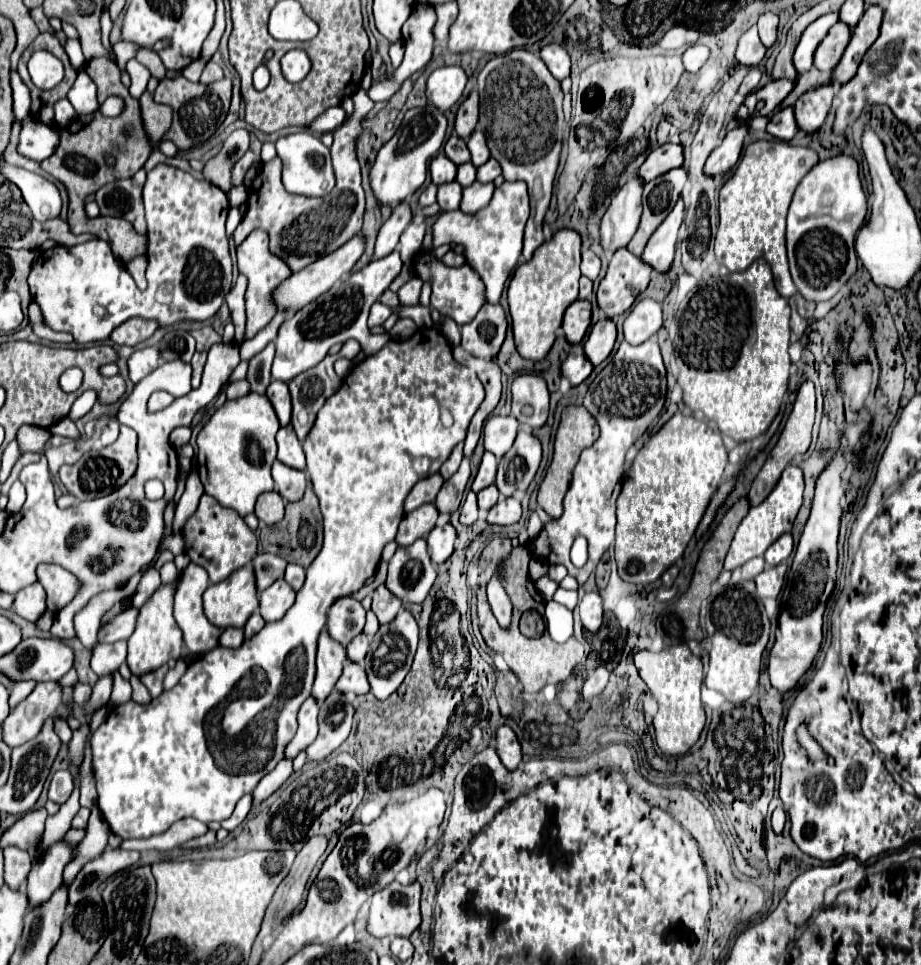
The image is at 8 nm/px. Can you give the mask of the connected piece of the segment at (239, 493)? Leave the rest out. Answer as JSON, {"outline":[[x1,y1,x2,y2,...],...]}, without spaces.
{"outline":[[251,392,243,396,243,400,225,402,209,418,197,438,197,472,201,476,205,492,213,496,221,506,235,510,239,516,251,514,257,496,273,490,271,466,277,454,277,430,279,420,267,396]]}

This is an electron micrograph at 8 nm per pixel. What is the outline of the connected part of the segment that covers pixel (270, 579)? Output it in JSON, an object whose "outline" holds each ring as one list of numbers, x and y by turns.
{"outline":[[259,554,253,560,255,568,255,582,257,582,257,592,263,592,269,588,275,580,283,578,287,562,275,554]]}

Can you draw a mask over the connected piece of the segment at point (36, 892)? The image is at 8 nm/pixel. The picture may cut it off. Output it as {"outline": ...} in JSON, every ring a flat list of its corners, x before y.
{"outline":[[59,840,49,850,45,850,37,864,33,864,27,884,29,908,35,908,35,904,45,904,55,892,55,888,61,886,63,868,73,858,73,854,75,848,69,846,65,840]]}

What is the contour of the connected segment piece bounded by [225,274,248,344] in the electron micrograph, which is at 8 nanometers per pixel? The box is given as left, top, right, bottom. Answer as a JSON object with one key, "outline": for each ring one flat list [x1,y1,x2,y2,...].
{"outline":[[240,274,234,286,225,296,225,301,230,310,230,318,235,327,233,340,239,344,243,341,245,334,246,312,244,294,247,283,245,276]]}

